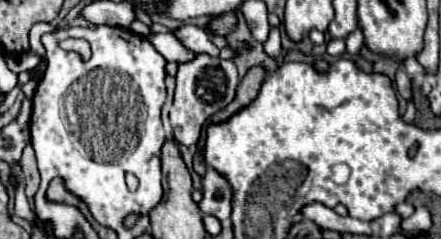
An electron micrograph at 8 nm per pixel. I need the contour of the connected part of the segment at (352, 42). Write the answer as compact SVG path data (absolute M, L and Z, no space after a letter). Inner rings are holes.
M355 29L355 33L351 33L351 35L345 39L345 43L347 43L347 53L349 53L349 55L357 55L357 53L361 51L361 47L363 47L361 29Z

